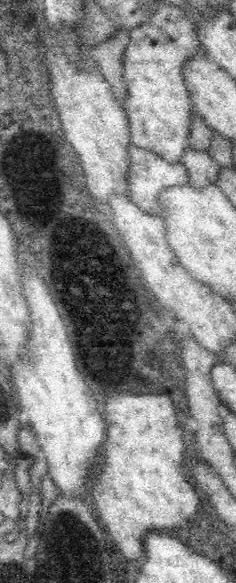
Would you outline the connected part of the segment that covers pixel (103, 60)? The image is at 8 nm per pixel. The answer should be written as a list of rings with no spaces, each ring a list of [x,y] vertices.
[[[118,28],[118,34],[110,42],[94,44],[90,48],[96,64],[100,66],[102,76],[112,86],[112,92],[116,94],[116,100],[120,104],[124,104],[128,98],[128,86],[124,84],[124,66],[122,66],[122,58],[126,54],[128,42],[130,42],[130,32],[128,30],[120,32]]]

